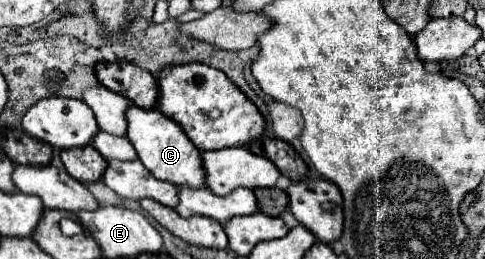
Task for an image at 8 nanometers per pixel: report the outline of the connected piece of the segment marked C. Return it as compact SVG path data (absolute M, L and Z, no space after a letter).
M134 104L126 110L128 130L126 136L136 148L136 154L140 162L160 180L168 180L176 186L190 186L190 188L202 188L206 186L204 170L202 170L202 156L200 150L194 148L194 144L184 136L182 128L168 116L164 116L158 108L138 108Z

